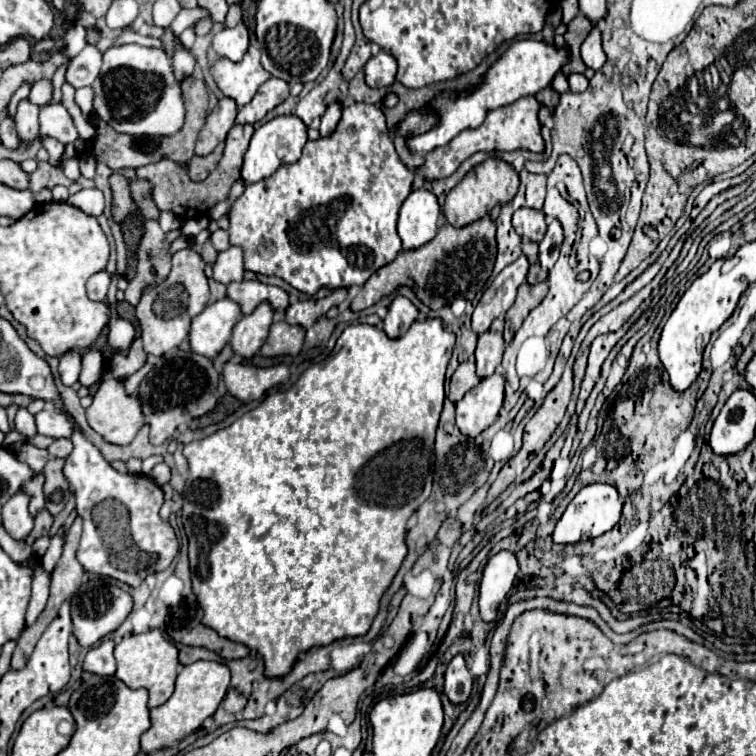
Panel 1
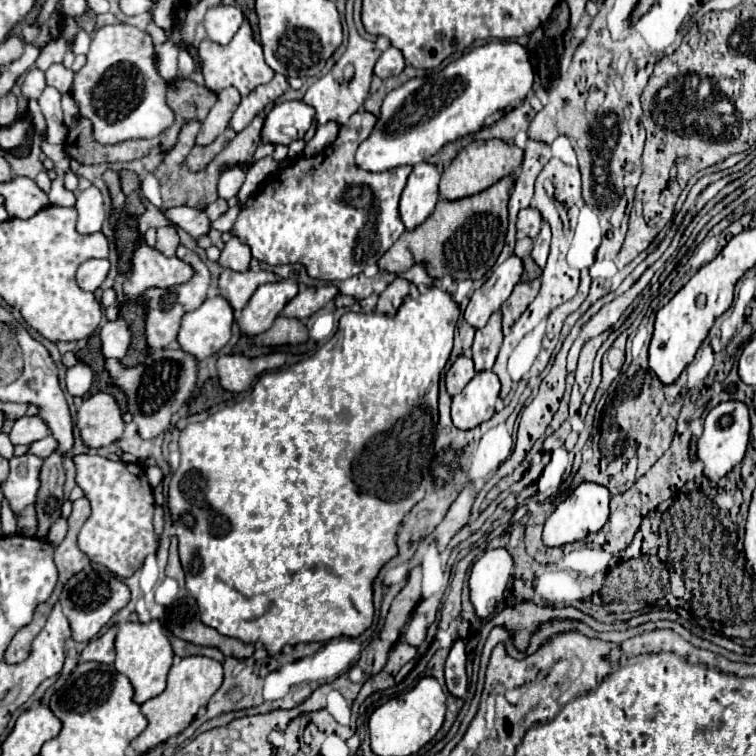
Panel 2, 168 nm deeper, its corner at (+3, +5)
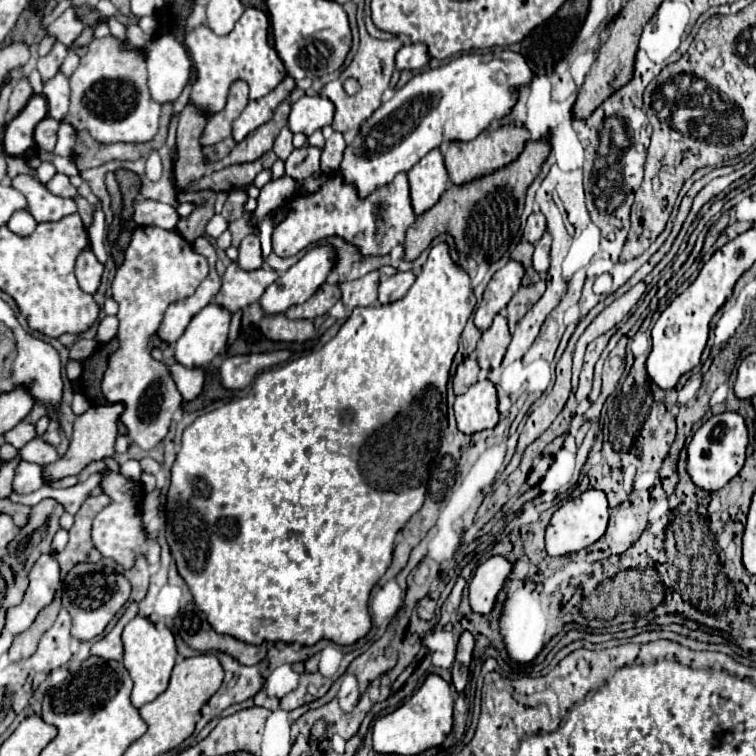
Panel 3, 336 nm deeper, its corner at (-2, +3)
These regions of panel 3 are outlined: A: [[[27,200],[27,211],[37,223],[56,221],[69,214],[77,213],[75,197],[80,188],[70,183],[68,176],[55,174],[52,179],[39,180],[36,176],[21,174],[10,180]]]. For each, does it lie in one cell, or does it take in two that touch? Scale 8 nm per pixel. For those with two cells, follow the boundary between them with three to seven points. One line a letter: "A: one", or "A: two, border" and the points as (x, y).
A: two, border (44, 181), (44, 186), (51, 193), (73, 199)

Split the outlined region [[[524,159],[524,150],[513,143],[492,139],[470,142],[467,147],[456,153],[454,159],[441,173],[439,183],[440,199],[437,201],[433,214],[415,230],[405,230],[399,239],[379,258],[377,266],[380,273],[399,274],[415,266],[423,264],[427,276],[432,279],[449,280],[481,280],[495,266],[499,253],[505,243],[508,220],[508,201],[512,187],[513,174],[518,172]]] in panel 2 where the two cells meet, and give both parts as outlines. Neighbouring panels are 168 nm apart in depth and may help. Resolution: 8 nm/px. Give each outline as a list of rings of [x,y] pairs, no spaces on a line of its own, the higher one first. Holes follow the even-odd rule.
[[[492,139],[487,141],[470,142],[467,147],[456,153],[454,159],[447,165],[441,173],[439,183],[440,200],[461,200],[480,194],[482,190],[487,190],[499,182],[519,171],[524,159],[524,150],[518,148],[513,143],[503,142],[503,140]]]
[[[513,176],[499,180],[482,190],[461,200],[438,200],[433,214],[415,230],[405,230],[399,239],[379,258],[377,266],[380,273],[391,272],[399,274],[415,266],[423,264],[427,276],[432,279],[449,280],[481,280],[495,266],[499,253],[505,243],[508,220],[508,201],[512,187]]]

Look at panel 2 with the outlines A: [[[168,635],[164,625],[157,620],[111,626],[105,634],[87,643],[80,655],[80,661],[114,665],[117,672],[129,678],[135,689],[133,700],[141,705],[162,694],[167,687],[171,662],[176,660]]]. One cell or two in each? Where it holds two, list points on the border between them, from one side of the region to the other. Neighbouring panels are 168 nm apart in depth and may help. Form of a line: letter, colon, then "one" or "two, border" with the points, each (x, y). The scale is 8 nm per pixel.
A: two, border (118, 625), (113, 640), (115, 651), (114, 664)

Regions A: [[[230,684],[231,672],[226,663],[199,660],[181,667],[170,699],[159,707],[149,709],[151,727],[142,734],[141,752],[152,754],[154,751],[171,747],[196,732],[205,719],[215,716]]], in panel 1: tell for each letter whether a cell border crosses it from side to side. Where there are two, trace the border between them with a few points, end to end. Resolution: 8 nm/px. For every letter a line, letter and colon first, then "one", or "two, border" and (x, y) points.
A: one

